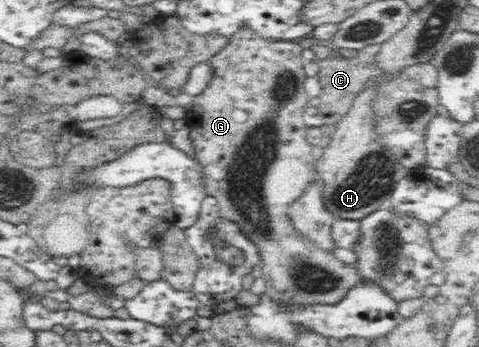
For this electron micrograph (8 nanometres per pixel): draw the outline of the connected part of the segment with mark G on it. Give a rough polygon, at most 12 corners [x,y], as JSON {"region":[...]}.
{"region":[[238,30],[185,121],[206,192],[271,269],[317,178],[292,41]]}

